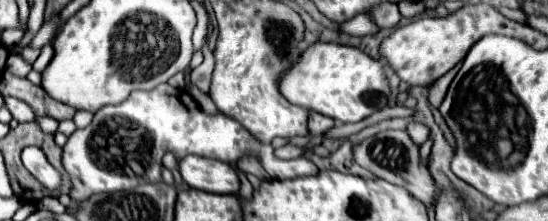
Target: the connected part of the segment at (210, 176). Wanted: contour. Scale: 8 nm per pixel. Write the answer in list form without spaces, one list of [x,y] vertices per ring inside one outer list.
[[[190,154],[180,160],[178,170],[182,180],[190,188],[204,190],[204,192],[218,192],[218,194],[238,192],[238,174],[226,162]]]

